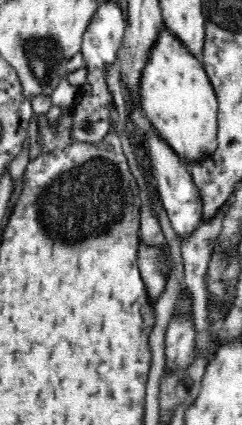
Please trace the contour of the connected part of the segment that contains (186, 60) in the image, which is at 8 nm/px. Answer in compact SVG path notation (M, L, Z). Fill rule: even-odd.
M165 27L160 29L160 35L150 49L138 93L142 110L154 131L175 151L186 167L216 151L219 106L213 84L202 61L196 59Z

